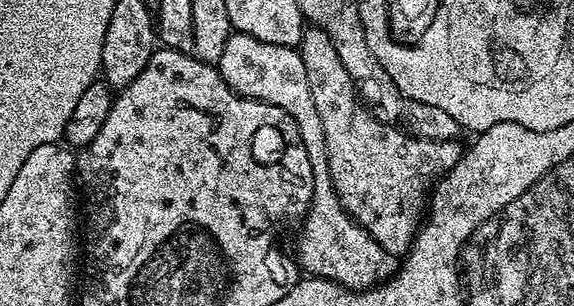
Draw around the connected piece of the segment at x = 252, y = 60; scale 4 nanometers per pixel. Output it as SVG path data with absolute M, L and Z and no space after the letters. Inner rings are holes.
M237 32L231 33L228 44L224 44L224 52L220 52L217 62L218 75L228 84L230 90L242 98L255 98L268 104L276 104L276 108L284 108L296 120L296 128L300 128L300 136L304 140L304 148L310 157L314 173L314 191L310 200L310 209L301 219L302 235L298 238L298 254L296 261L303 275L312 278L323 278L342 286L345 290L371 290L382 282L395 277L400 265L399 255L389 254L359 222L340 204L340 196L336 196L336 188L332 184L332 176L328 172L328 148L324 144L324 124L320 121L320 112L316 112L316 104L312 101L312 88L308 88L308 72L304 72L304 60L301 49L284 44L268 44L268 40L256 40L256 36L248 36Z

